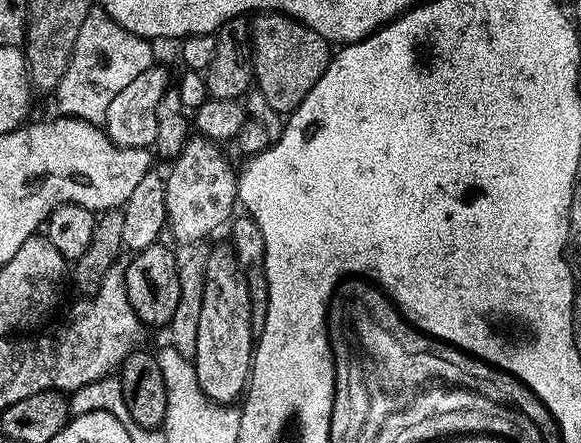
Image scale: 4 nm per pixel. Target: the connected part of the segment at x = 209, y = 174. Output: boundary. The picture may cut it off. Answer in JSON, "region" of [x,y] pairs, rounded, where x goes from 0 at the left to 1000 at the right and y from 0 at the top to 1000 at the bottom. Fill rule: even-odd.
{"region":[[[329,309],[305,352],[298,377],[284,395],[287,427],[287,521],[312,549],[344,551],[358,530],[367,530],[380,510],[403,492],[401,465],[410,465],[410,388],[380,352],[382,336],[365,314]]]}

